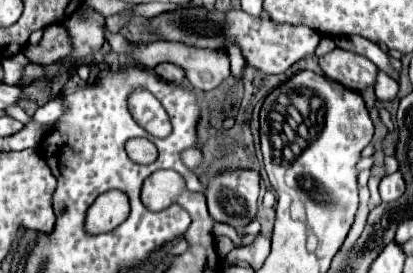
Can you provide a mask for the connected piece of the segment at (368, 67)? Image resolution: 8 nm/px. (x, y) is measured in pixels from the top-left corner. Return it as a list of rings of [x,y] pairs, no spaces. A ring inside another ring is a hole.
[[[335,48],[333,52],[321,56],[319,66],[325,72],[325,76],[337,80],[339,84],[355,92],[373,86],[377,76],[377,66],[369,58],[341,48]]]

